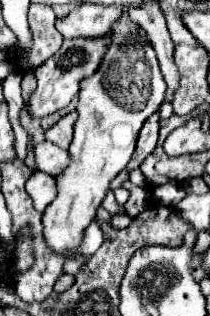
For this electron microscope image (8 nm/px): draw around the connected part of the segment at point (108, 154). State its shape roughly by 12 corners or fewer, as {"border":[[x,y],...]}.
{"border":[[114,21],[82,79],[70,165],[42,215],[68,257],[164,101],[154,47]]}

